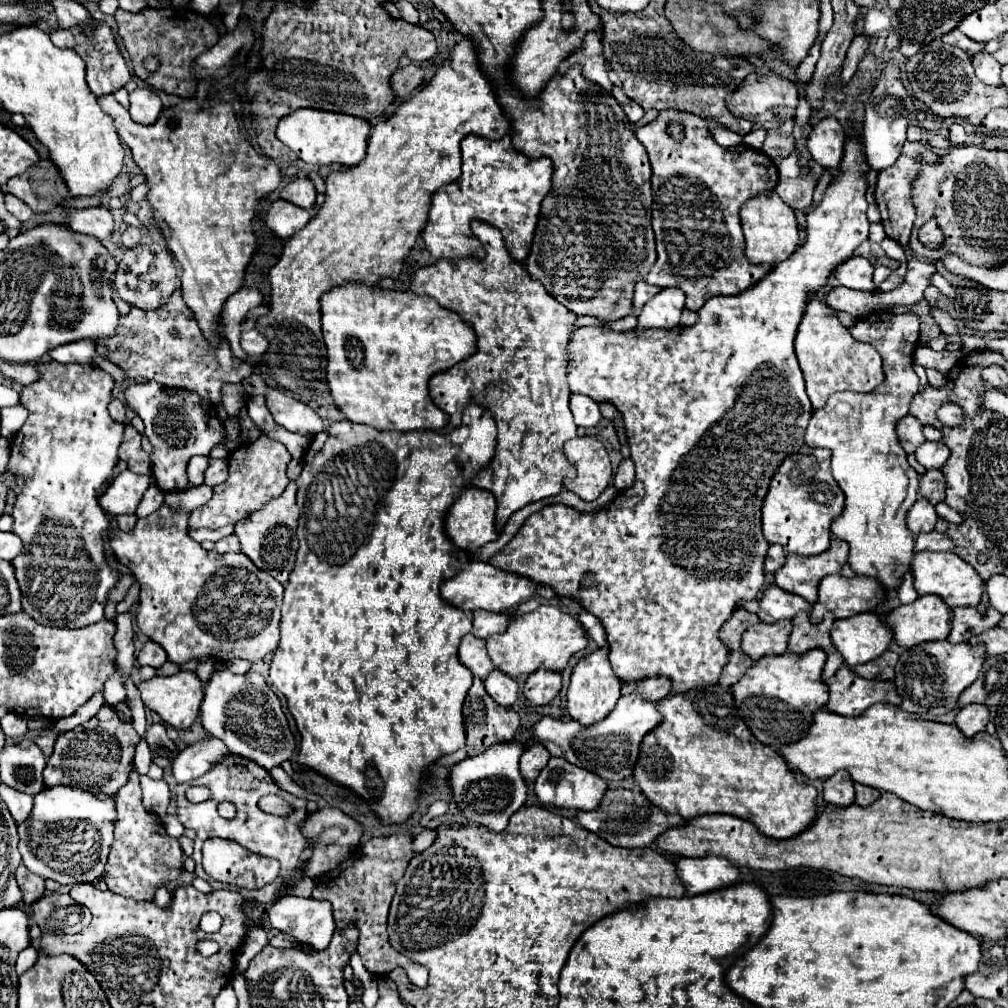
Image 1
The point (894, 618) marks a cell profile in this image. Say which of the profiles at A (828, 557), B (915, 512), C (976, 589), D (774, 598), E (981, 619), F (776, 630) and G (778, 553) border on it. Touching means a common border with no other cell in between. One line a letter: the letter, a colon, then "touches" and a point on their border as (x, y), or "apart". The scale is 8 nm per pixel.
A: apart
B: apart
C: touches (940, 597)
D: apart
E: touches (951, 624)
F: apart
G: apart

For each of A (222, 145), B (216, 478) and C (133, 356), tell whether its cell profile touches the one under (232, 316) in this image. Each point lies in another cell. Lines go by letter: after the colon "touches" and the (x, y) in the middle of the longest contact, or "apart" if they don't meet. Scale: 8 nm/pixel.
A: touches (222, 308)
B: apart
C: touches (231, 351)

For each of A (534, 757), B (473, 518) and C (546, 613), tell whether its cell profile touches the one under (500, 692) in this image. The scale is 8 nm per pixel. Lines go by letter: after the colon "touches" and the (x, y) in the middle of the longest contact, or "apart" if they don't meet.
A: apart
B: apart
C: touches (505, 673)

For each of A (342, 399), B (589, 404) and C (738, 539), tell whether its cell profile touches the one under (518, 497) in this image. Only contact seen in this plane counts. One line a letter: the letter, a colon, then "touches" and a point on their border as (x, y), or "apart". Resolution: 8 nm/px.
A: touches (455, 363)
B: touches (572, 412)
C: touches (569, 363)

